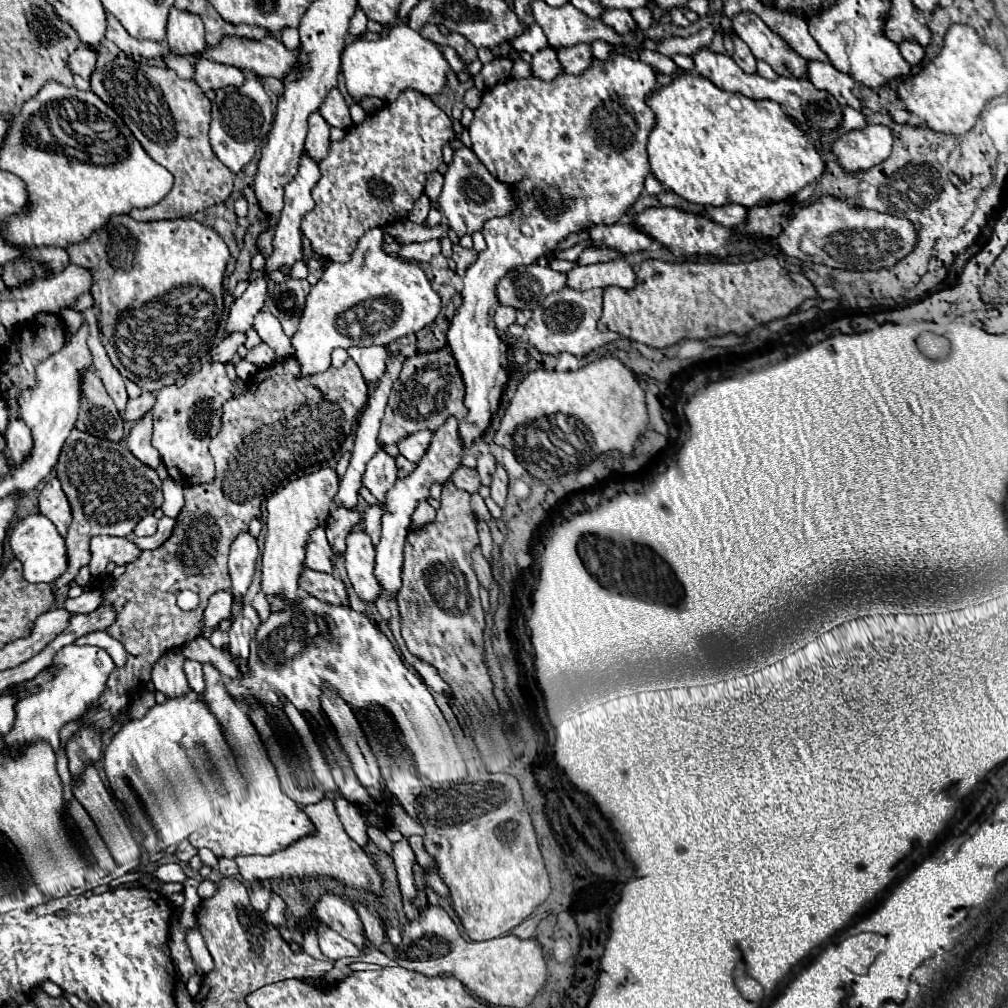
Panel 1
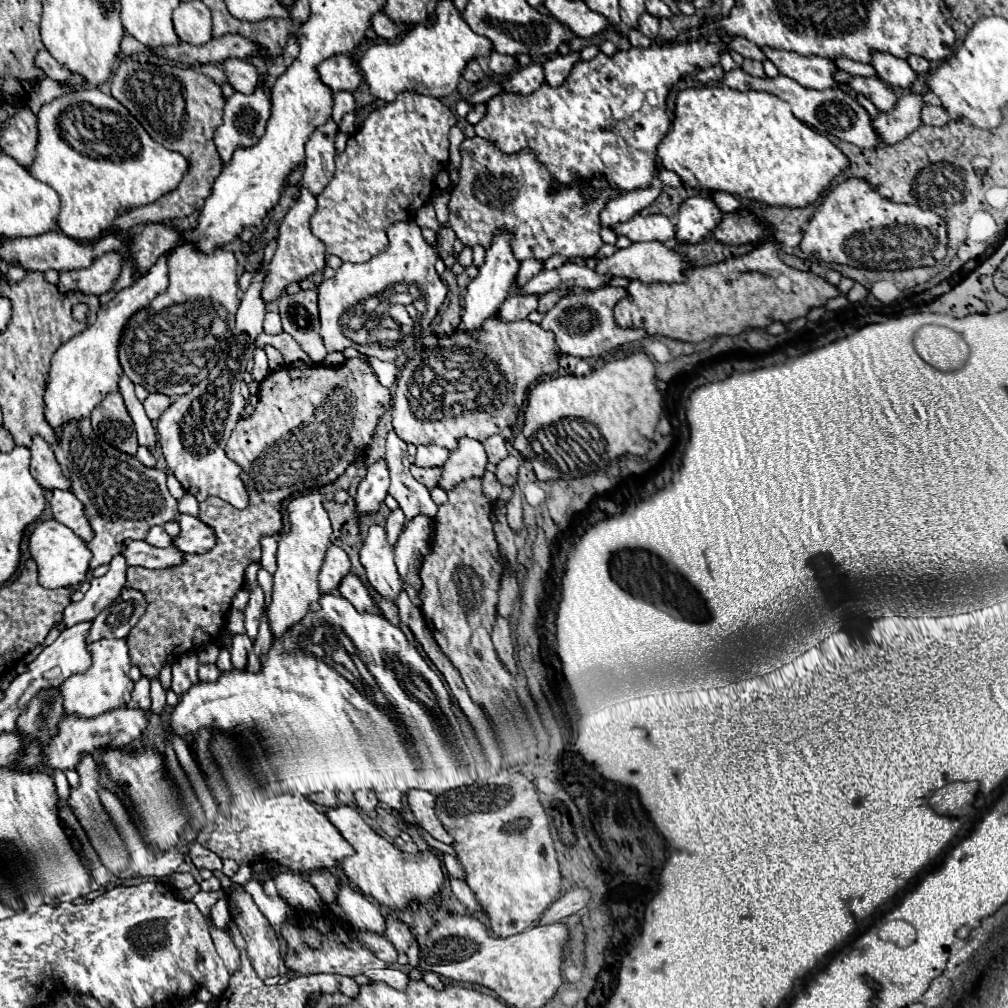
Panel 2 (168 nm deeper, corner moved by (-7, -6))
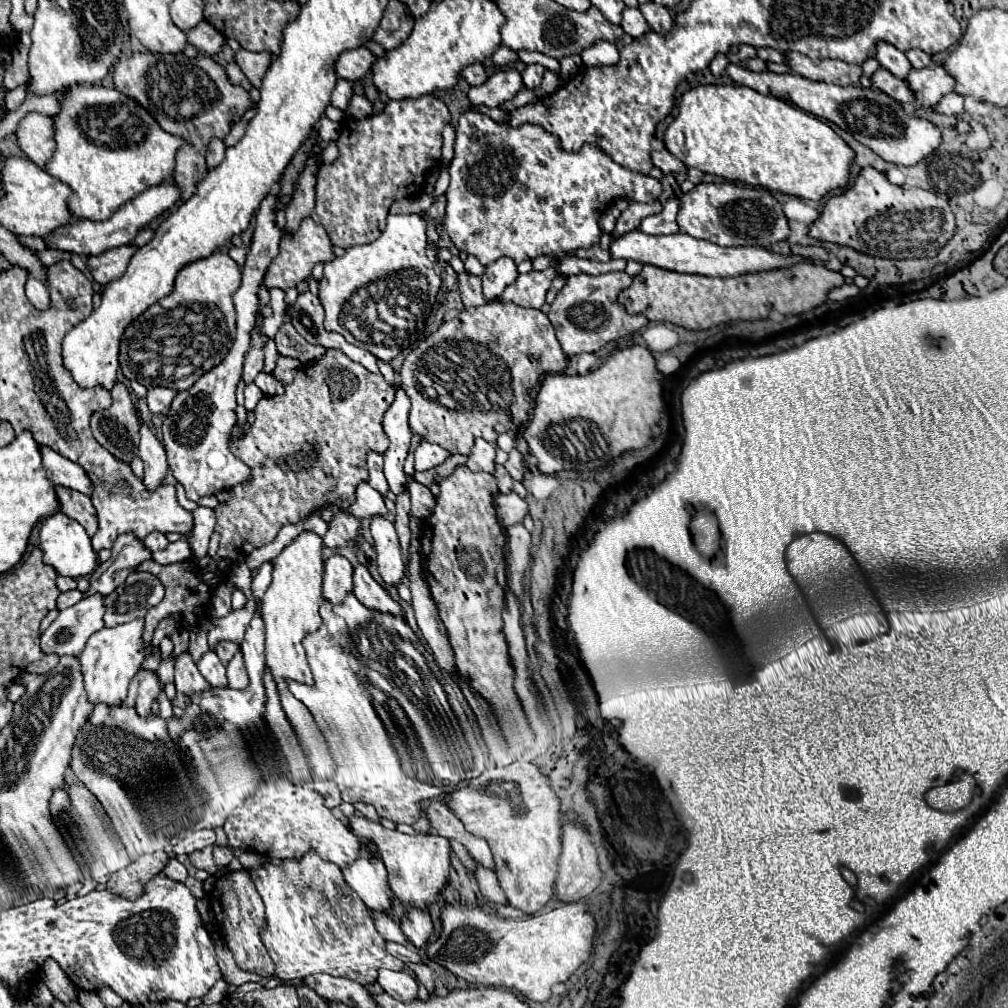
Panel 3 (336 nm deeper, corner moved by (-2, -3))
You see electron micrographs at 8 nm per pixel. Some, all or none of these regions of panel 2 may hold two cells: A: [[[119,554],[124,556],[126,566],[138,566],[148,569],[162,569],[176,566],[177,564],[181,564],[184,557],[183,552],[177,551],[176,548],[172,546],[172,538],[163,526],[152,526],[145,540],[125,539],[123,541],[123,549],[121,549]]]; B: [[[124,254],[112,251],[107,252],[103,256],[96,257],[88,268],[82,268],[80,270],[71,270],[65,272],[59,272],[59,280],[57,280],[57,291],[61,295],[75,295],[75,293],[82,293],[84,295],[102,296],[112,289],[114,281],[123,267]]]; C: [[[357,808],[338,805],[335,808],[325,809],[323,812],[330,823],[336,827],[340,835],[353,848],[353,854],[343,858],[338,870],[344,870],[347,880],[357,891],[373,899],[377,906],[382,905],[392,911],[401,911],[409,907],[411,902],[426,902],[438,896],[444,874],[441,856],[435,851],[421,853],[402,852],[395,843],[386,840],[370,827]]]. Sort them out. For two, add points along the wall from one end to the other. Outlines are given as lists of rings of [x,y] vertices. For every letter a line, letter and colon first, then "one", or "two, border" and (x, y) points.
A: two, border (144, 541), (156, 547), (171, 545)
B: one
C: one

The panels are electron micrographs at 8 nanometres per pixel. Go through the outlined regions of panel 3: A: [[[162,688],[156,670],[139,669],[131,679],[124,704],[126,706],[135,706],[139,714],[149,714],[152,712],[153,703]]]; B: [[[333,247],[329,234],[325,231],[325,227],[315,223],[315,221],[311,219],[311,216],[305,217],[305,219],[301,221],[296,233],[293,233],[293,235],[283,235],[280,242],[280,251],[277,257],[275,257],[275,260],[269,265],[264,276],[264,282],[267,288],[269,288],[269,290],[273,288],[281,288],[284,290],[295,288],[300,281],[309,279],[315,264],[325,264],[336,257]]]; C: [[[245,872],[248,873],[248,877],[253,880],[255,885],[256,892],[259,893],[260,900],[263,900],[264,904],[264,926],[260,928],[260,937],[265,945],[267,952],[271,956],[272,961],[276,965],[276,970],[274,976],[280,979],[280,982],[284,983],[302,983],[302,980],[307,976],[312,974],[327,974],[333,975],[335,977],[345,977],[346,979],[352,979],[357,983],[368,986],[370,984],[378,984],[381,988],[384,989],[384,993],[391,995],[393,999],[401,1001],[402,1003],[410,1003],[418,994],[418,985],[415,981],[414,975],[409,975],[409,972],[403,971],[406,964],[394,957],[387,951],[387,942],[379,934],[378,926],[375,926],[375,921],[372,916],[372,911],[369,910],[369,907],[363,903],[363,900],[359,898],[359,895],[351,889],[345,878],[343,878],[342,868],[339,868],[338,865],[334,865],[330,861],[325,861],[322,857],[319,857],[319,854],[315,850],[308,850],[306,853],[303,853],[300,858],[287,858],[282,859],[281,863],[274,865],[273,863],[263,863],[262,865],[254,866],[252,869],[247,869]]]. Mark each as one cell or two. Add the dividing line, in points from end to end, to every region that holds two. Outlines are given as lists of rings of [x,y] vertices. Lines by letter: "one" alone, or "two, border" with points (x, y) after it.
A: one
B: one
C: two, border (402, 971), (383, 967), (377, 973), (377, 982)

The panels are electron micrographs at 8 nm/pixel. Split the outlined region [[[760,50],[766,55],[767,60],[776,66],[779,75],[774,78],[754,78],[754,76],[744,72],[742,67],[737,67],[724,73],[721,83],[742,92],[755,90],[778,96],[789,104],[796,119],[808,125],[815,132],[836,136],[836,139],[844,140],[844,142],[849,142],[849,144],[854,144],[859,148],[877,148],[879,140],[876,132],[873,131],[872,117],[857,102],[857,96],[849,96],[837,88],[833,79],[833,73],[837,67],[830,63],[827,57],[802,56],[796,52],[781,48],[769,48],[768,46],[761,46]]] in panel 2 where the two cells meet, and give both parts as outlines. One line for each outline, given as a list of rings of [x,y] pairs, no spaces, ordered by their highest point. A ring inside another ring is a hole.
[[[761,46],[760,50],[776,66],[779,75],[795,80],[804,88],[824,90],[837,88],[833,73],[837,69],[826,57],[802,56],[781,48]]]
[[[742,67],[724,73],[721,83],[742,92],[755,90],[778,96],[789,104],[796,119],[822,135],[836,136],[836,139],[844,140],[844,142],[849,142],[849,144],[854,144],[859,148],[873,149],[879,145],[878,136],[872,127],[873,119],[868,115],[868,111],[857,102],[857,96],[849,96],[849,94],[841,92],[839,88],[826,88],[824,90],[804,88],[795,80],[781,75],[776,75],[774,78],[754,78],[754,76],[744,72]]]

